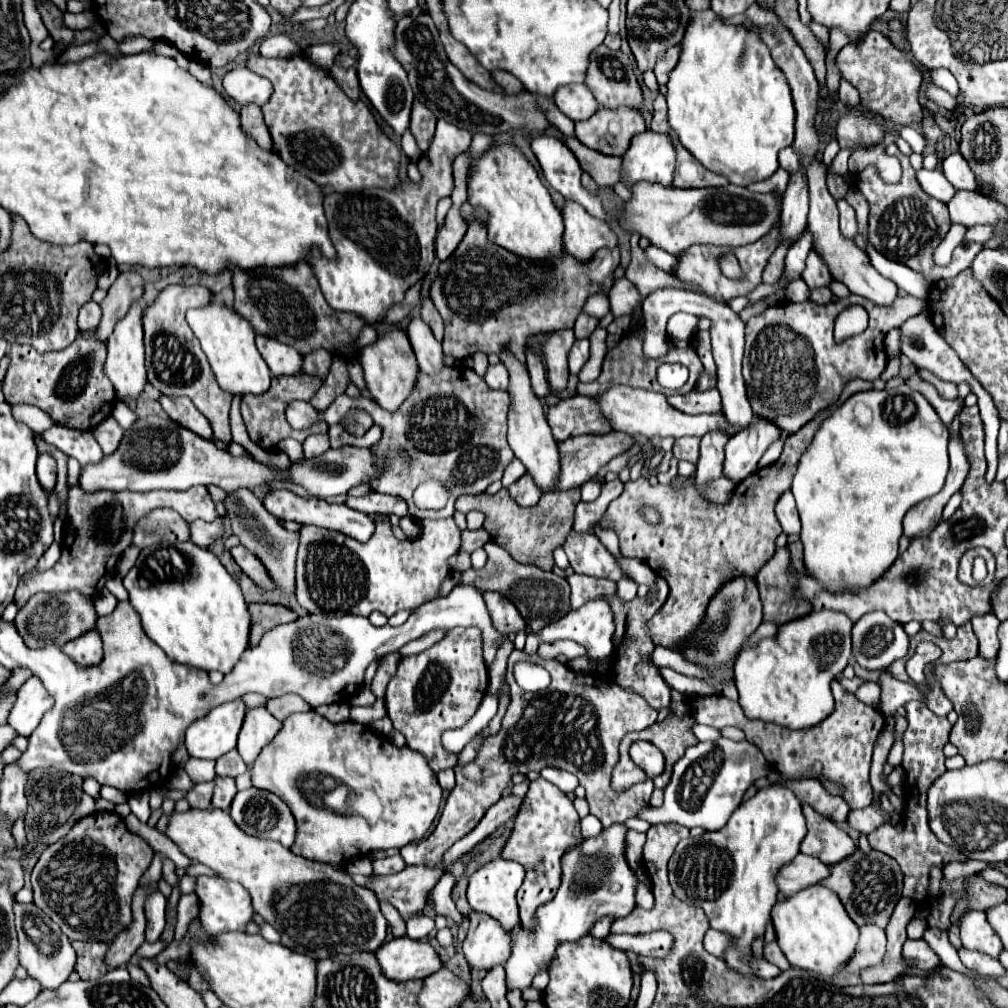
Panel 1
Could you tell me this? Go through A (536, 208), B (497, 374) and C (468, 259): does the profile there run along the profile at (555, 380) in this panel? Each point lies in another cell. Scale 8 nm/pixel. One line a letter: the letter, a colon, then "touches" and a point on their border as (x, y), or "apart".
A: apart
B: apart
C: touches (560, 329)

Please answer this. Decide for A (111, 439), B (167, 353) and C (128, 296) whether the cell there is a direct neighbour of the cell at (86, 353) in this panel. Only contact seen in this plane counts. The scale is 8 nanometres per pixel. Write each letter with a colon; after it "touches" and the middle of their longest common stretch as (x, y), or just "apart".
A: touches (100, 422)
B: apart
C: touches (99, 337)

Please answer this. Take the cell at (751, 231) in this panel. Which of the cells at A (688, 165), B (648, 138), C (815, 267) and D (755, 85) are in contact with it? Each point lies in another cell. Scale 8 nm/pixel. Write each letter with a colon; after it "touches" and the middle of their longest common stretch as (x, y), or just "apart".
A: touches (699, 187)
B: touches (651, 183)
C: apart
D: touches (738, 184)

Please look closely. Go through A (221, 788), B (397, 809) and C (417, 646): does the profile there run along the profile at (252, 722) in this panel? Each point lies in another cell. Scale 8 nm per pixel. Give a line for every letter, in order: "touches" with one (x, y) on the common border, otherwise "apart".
A: apart
B: touches (267, 743)
C: apart

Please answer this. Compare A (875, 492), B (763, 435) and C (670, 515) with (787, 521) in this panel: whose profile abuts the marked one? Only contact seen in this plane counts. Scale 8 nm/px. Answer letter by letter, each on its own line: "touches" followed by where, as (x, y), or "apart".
A: touches (797, 510)
B: apart
C: touches (774, 509)

